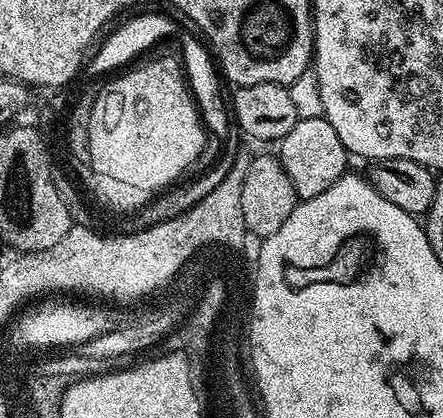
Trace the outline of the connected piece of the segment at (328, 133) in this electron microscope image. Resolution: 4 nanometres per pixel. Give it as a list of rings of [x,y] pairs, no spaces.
[[[322,116],[298,120],[277,144],[277,155],[282,162],[284,170],[293,182],[299,200],[308,200],[333,186],[348,171],[347,160],[349,153],[347,147],[337,138],[337,130],[329,126],[329,122]]]

